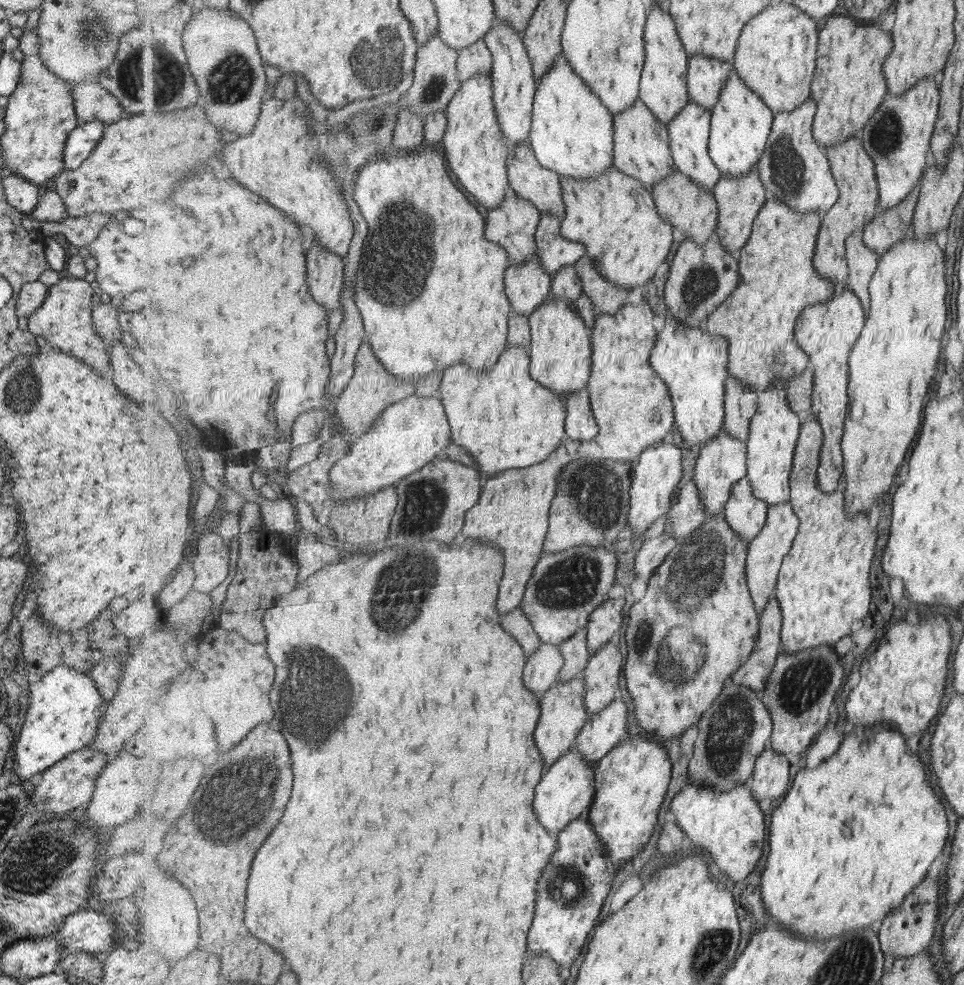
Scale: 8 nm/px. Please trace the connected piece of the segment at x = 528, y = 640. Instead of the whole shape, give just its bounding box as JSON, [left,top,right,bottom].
[503,606,543,658]

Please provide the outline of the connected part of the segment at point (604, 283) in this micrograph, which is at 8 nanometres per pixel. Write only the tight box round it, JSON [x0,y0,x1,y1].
[575,254,629,315]

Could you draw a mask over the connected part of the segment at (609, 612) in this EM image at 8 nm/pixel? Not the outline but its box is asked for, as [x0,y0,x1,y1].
[588,598,625,654]

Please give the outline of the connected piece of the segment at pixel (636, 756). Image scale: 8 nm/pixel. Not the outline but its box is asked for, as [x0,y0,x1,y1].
[589,735,673,870]

